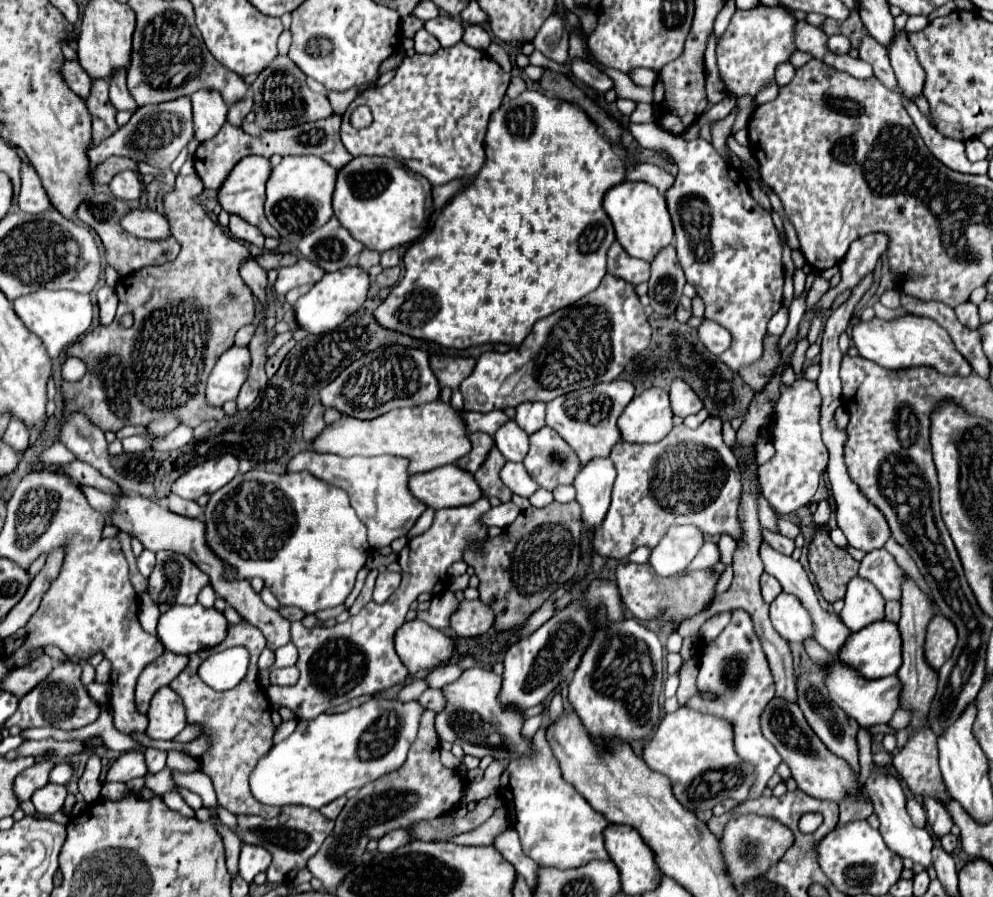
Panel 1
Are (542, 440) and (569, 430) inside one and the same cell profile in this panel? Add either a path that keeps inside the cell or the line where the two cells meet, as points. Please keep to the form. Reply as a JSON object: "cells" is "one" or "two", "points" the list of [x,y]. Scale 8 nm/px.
{"cells":"two","points":[[546,425],[555,430],[560,435],[560,438],[563,438],[568,443],[568,446],[576,453],[581,468]]}

